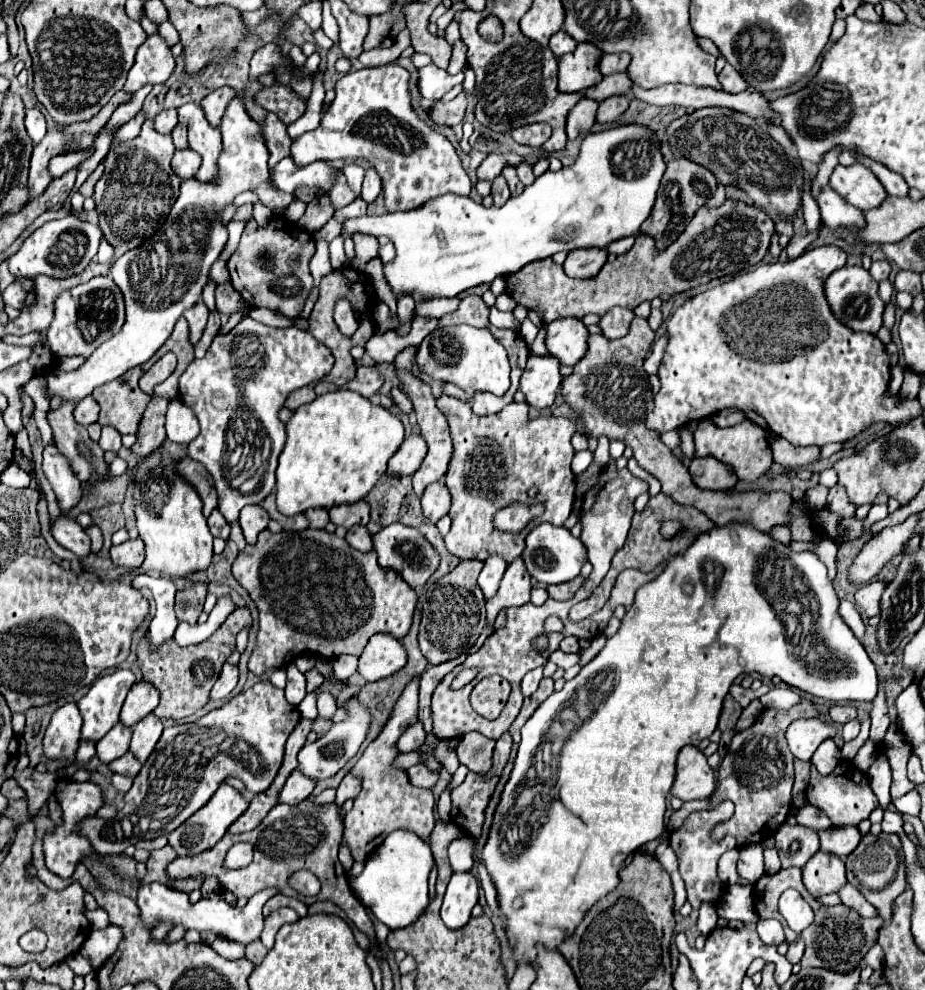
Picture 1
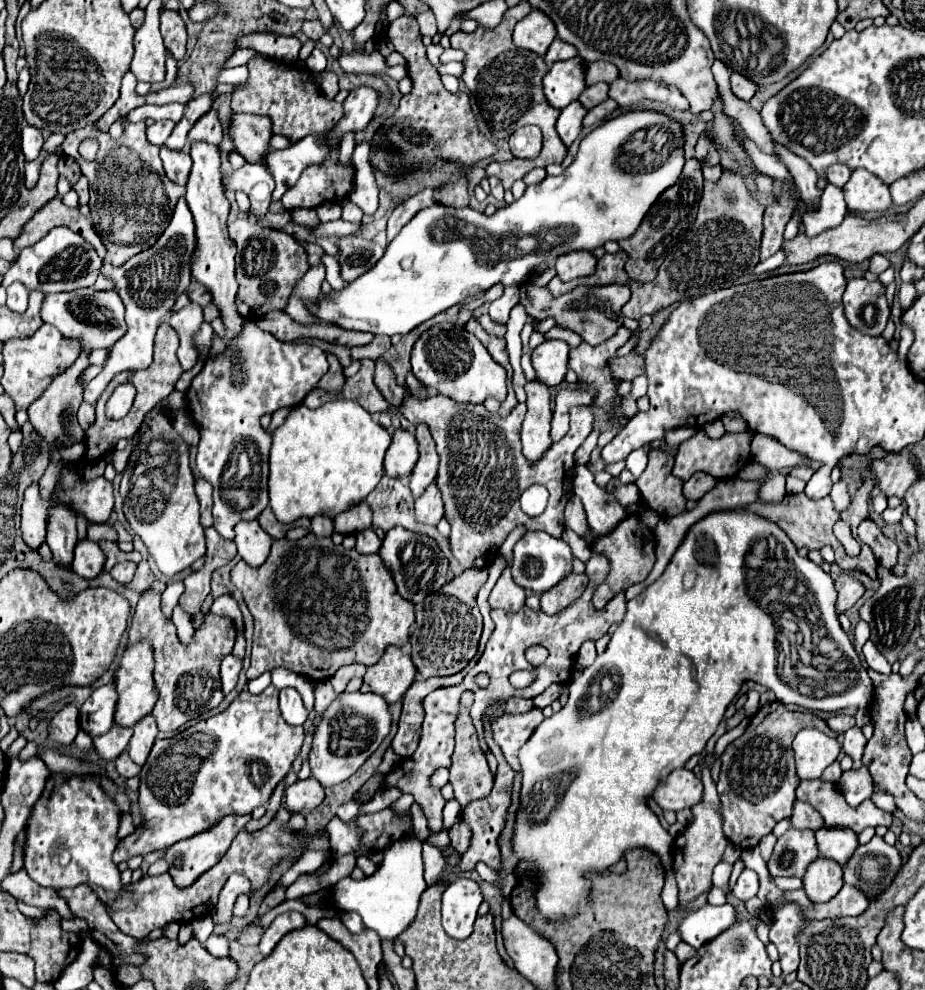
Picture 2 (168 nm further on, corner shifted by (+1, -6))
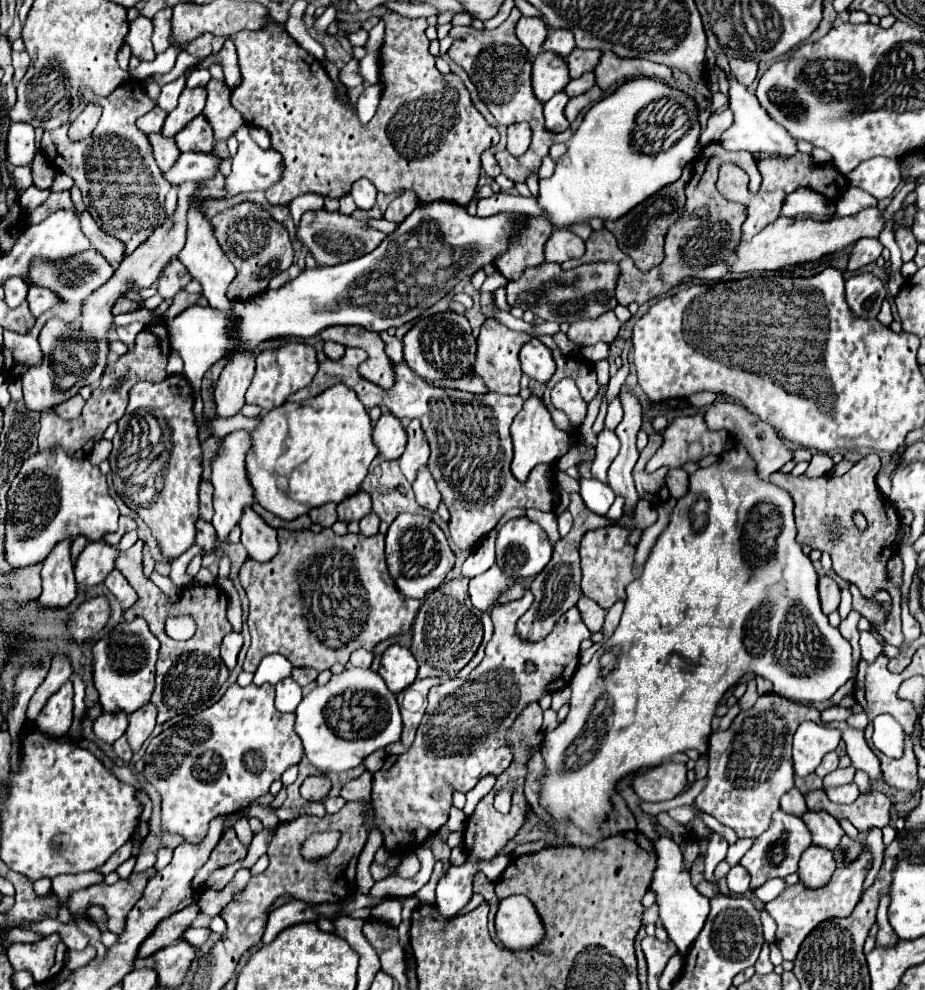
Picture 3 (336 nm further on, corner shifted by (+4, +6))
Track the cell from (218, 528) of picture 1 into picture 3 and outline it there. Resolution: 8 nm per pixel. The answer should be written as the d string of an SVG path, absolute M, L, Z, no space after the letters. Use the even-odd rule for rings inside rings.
M203 519L197 521L197 539L195 543L205 551L205 553L215 553L219 549L217 545L217 535L215 535L215 527Z

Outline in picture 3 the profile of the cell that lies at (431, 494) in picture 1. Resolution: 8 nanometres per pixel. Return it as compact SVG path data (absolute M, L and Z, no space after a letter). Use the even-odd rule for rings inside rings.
M423 467L419 473L417 473L417 479L413 483L413 493L415 493L415 499L417 503L423 507L423 509L429 509L429 511L437 511L439 503L441 503L441 493L437 491L435 487L435 481L429 473L427 467Z

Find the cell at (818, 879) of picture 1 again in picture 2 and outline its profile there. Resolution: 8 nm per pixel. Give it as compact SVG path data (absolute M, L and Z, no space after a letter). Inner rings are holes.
M818 857L804 875L804 891L814 903L826 903L842 889L842 885L842 867L832 859Z

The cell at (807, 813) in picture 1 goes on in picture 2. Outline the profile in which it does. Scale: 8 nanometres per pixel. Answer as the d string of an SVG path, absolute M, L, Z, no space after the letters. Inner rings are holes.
M796 801L794 809L792 809L792 827L796 829L810 829L810 827L824 827L824 821L820 817L820 813L816 809L812 809L812 805Z

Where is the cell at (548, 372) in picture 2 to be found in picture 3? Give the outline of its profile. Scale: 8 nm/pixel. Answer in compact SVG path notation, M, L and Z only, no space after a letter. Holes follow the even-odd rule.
M535 337L521 347L519 361L521 361L523 373L529 375L531 379L541 381L541 383L547 383L555 373L553 351Z

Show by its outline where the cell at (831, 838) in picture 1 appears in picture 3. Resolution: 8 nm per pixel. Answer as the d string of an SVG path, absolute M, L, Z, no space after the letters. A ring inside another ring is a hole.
M807 811L803 815L811 835L813 835L813 843L819 845L819 847L825 847L825 849L835 849L841 841L841 837L845 835L845 831L841 829L839 821L825 813L825 811Z

